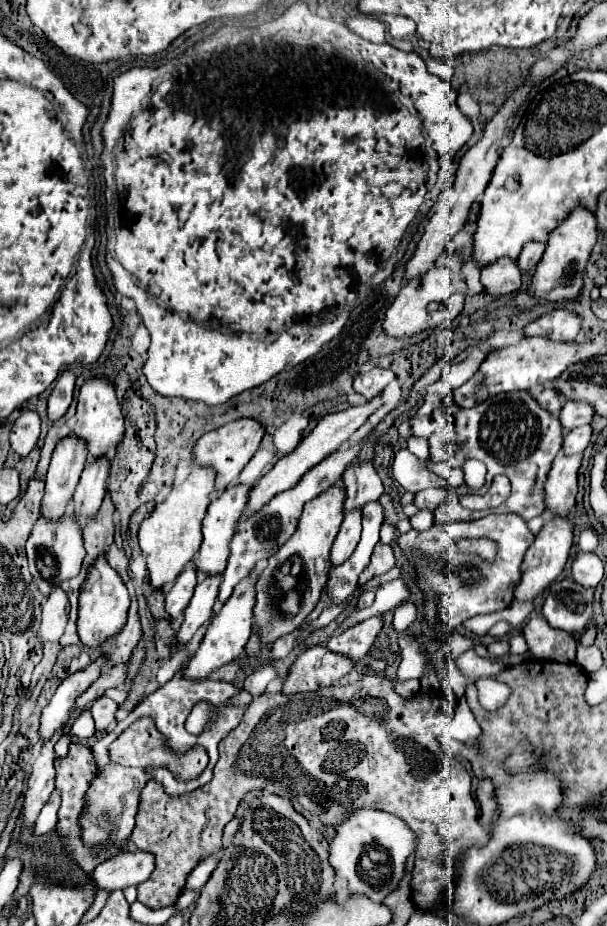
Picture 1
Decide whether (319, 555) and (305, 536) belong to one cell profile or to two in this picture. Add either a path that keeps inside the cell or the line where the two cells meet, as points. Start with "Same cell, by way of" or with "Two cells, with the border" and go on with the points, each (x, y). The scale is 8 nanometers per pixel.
Same cell, by way of (314, 546)

